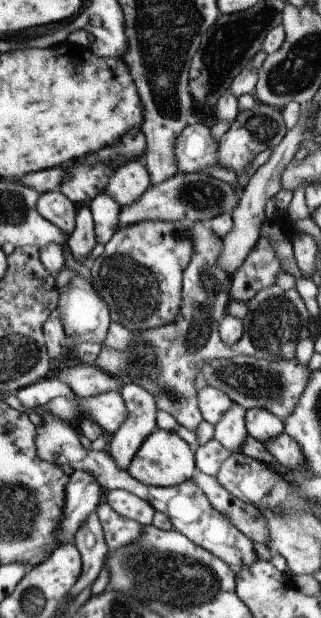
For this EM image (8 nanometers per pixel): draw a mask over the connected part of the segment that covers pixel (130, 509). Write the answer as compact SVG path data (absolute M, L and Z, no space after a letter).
M116 488L105 491L102 501L106 502L116 513L137 521L141 526L150 525L155 509L139 497L126 490Z

